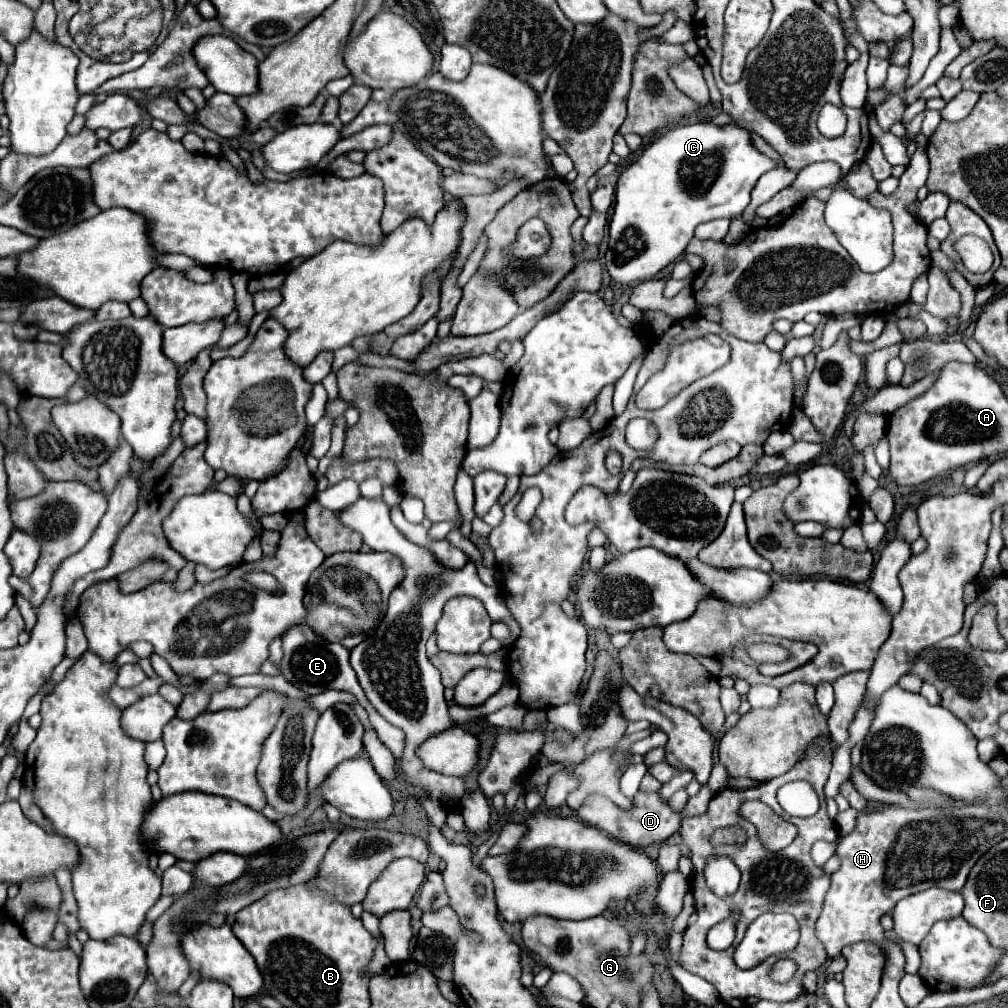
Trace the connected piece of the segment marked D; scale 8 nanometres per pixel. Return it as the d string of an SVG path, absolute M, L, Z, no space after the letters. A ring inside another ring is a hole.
M638 792L634 798L634 806L630 810L620 810L618 806L610 804L610 800L604 796L588 796L578 810L578 818L594 828L604 830L612 838L618 838L626 844L634 844L636 848L640 848L640 846L664 842L666 838L670 838L674 832L678 832L680 822L682 822L682 818L686 818L686 814L684 814L684 810L680 810L680 812L672 810L666 802L660 800L658 794Z

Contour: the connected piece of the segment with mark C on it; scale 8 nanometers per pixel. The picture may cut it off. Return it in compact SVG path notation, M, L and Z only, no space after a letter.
M694 122L668 130L654 144L650 144L640 154L640 158L634 160L618 178L608 252L604 256L604 264L612 276L612 282L620 286L634 286L652 280L658 272L662 272L668 264L684 254L686 244L692 240L694 228L700 222L734 218L736 214L742 214L750 204L750 190L758 178L776 166L776 160L762 154L752 144L750 130L744 130L734 122L726 126L716 126L712 122Z

